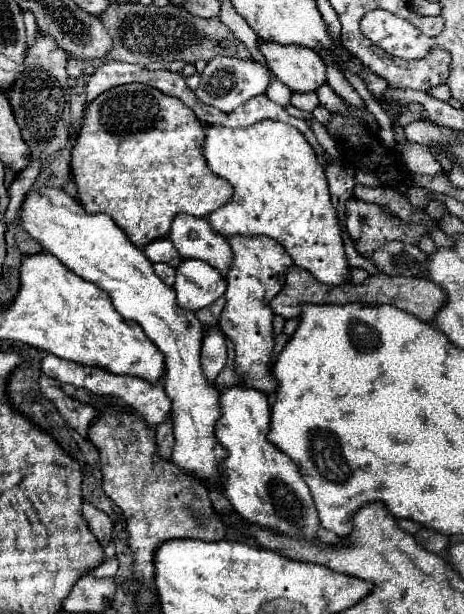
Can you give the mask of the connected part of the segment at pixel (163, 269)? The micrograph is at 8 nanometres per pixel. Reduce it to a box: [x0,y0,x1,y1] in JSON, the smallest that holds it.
[153,262,175,286]

